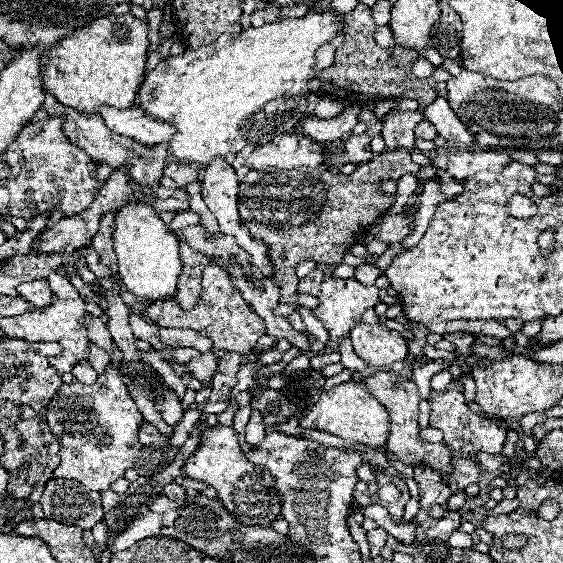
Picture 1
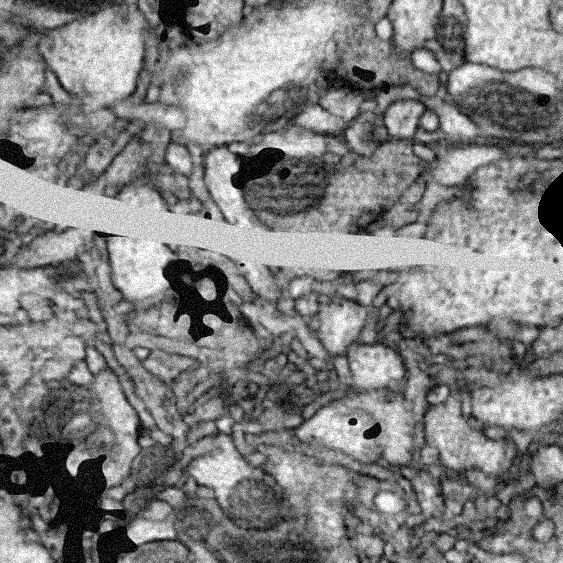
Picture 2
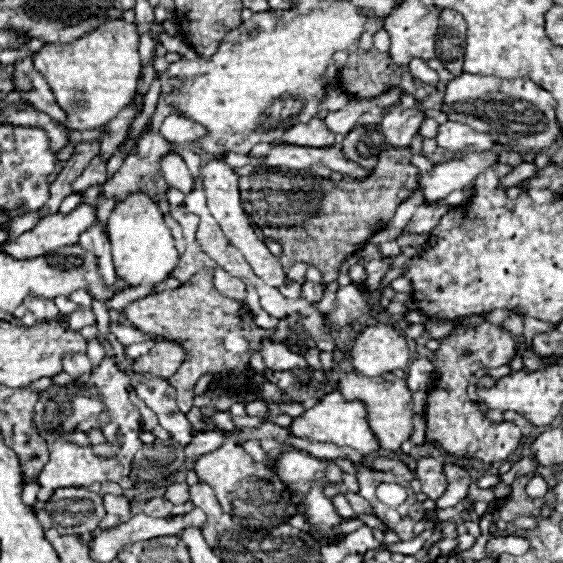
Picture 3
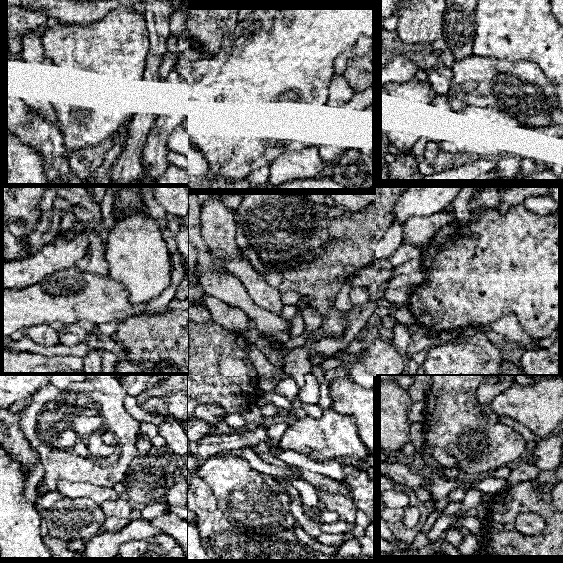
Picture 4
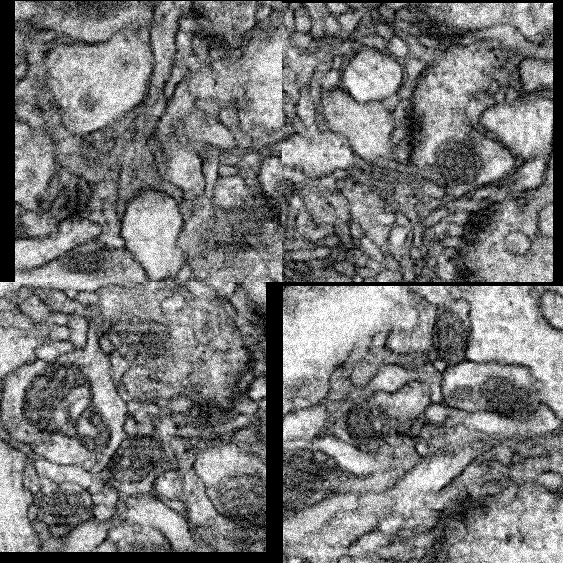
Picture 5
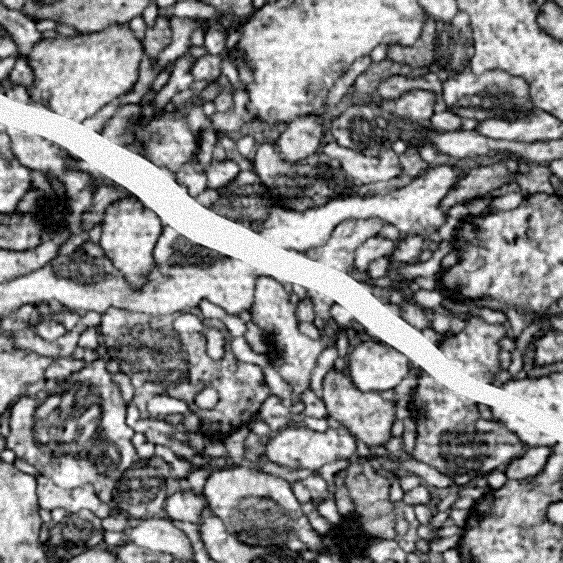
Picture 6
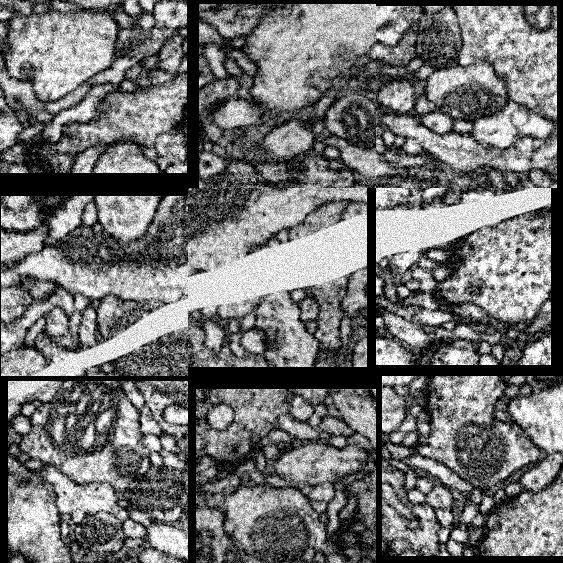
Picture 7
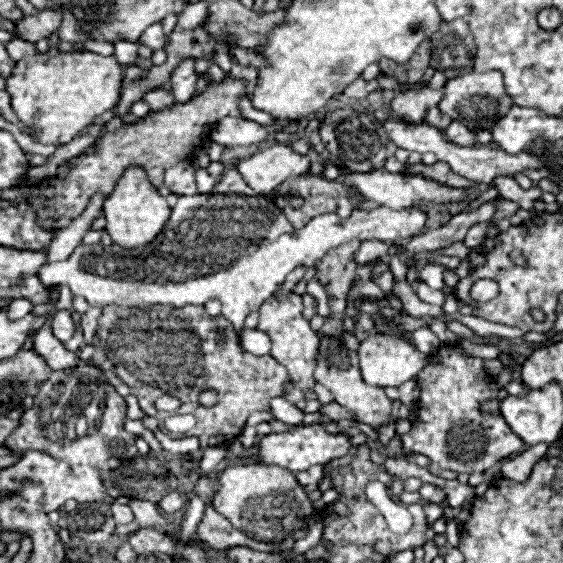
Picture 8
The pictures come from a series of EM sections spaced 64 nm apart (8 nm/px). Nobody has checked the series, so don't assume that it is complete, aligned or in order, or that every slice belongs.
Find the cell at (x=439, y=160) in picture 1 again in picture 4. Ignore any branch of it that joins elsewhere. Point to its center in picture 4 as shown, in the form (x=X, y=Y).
(x=427, y=199)

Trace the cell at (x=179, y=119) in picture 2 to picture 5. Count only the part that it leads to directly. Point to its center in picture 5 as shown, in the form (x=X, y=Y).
(x=218, y=136)

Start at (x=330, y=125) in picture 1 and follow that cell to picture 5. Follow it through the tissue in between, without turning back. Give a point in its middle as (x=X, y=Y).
(x=297, y=429)

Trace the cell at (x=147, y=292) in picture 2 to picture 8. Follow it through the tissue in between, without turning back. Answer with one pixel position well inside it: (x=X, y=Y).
(x=135, y=211)

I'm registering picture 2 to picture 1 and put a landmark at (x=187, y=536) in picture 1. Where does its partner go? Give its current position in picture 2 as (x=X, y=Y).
(x=186, y=539)

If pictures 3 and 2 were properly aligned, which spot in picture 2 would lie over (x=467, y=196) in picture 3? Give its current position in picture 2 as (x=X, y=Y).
(x=468, y=189)

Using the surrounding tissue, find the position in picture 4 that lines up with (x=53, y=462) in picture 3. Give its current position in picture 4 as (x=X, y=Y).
(x=49, y=470)

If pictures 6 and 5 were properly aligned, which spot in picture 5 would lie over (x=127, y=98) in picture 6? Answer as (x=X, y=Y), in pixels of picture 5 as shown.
(x=133, y=111)

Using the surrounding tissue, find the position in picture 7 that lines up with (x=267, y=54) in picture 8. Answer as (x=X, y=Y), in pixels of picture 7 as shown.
(x=272, y=42)

